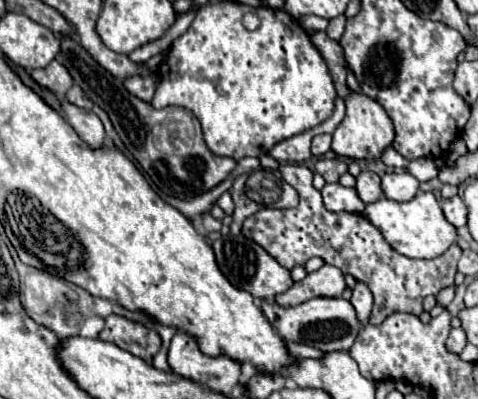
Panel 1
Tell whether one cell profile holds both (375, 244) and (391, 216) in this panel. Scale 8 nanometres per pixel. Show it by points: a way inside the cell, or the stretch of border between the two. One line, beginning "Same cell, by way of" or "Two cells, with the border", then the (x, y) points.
Two cells, with the border (363, 214), (379, 229), (387, 243), (397, 253), (405, 255), (405, 257), (434, 259), (445, 253), (451, 245), (456, 244)

